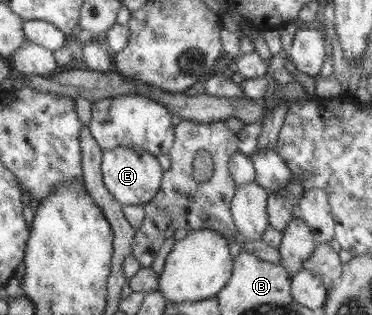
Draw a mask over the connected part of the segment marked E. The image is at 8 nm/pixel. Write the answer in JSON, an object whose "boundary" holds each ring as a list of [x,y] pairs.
{"boundary":[[[118,147],[104,150],[101,163],[101,172],[104,185],[114,199],[122,205],[143,205],[148,203],[159,190],[163,170],[156,156],[146,150],[134,150]]]}

